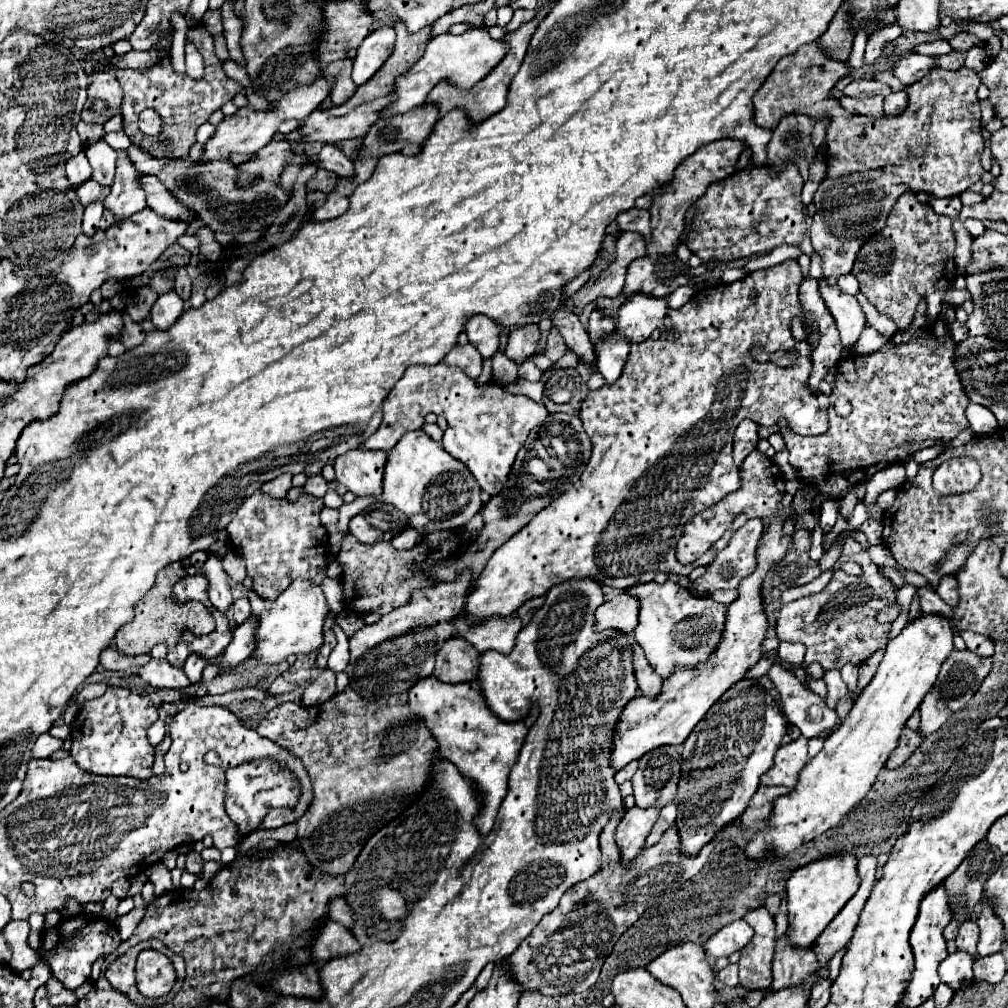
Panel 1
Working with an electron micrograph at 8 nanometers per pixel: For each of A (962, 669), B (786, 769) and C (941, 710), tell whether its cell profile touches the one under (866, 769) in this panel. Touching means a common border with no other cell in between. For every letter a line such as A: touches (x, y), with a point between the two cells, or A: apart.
A: touches (942, 664)
B: touches (797, 774)
C: touches (925, 695)

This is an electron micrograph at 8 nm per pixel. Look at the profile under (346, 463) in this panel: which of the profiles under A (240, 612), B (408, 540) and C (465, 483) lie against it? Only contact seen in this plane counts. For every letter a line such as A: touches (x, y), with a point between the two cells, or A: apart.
A: apart
B: apart
C: touches (382, 481)

